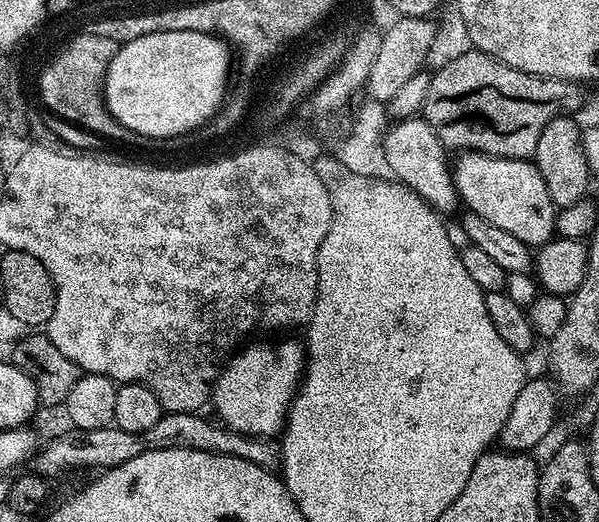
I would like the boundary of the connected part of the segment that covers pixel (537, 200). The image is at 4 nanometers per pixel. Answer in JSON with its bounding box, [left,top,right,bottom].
[454,151,558,249]

